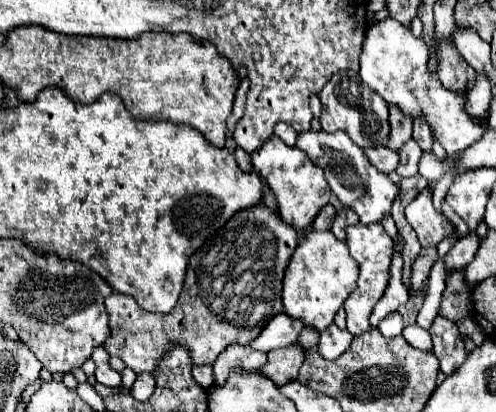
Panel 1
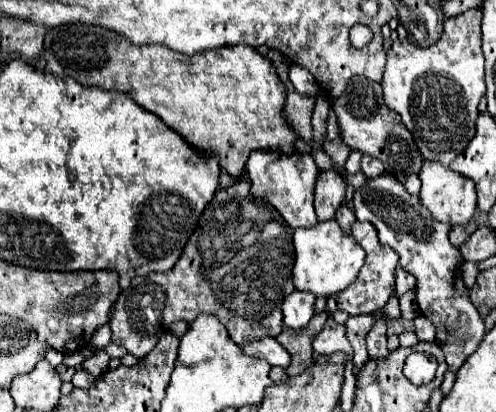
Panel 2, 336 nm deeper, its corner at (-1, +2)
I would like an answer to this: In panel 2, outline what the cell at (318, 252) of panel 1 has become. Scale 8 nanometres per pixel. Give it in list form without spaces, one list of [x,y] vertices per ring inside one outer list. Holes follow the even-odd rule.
[[[335,220],[319,222],[313,228],[295,230],[293,244],[295,244],[293,284],[297,290],[311,292],[315,296],[329,298],[337,292],[343,292],[343,288],[347,288],[355,280],[365,262],[363,248],[351,236],[345,236],[339,224],[335,224]]]

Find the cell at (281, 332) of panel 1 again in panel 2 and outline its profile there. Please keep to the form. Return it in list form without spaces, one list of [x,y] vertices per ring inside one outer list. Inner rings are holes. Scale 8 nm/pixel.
[[[295,290],[293,294],[289,294],[281,306],[283,310],[283,324],[291,330],[301,330],[309,324],[309,320],[313,318],[313,304],[315,304],[315,296],[311,296],[309,292],[299,292]]]

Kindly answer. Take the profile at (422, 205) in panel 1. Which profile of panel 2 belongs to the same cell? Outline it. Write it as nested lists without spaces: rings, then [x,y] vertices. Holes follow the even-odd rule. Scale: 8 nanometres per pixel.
[[[425,162],[419,172],[419,180],[421,180],[419,200],[431,212],[435,220],[451,224],[451,226],[459,226],[459,224],[467,224],[473,218],[477,208],[477,194],[475,194],[475,184],[469,178],[459,176],[457,172],[441,164]]]

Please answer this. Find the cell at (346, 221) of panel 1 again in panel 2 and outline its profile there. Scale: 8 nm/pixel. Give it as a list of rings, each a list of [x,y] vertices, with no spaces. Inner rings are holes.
[[[341,206],[341,208],[337,210],[337,214],[335,214],[335,220],[337,220],[339,226],[343,228],[343,232],[351,234],[351,224],[353,224],[357,218],[355,218],[355,214],[353,214],[347,206]]]

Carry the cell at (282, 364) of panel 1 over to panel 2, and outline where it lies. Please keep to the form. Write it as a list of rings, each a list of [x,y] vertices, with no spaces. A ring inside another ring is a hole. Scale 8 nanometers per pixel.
[[[327,312],[315,314],[311,318],[311,324],[307,324],[307,328],[303,328],[303,332],[287,332],[287,328],[285,328],[275,338],[291,354],[291,364],[285,368],[285,374],[289,378],[299,376],[301,372],[305,372],[305,368],[309,368],[313,364],[313,348],[311,348],[311,342],[323,330],[325,320],[327,320]]]

